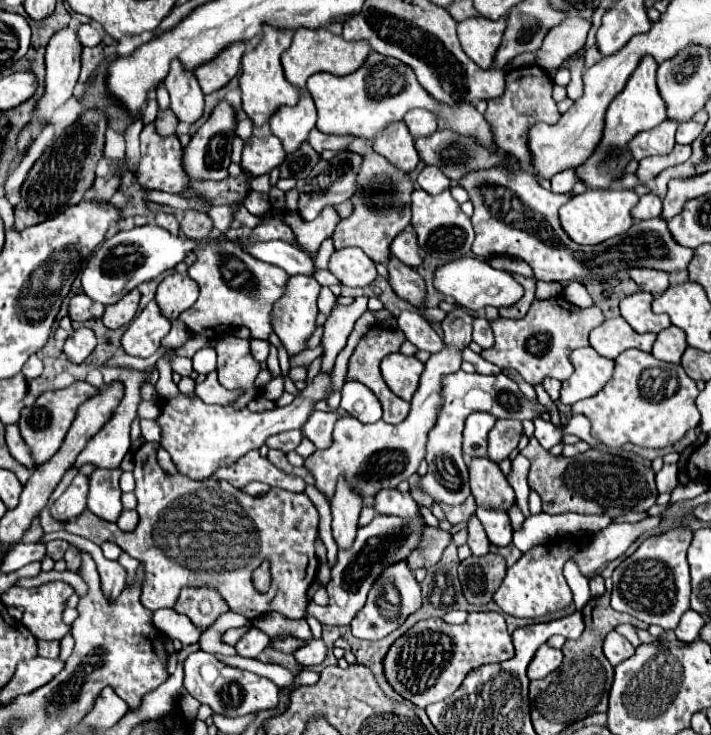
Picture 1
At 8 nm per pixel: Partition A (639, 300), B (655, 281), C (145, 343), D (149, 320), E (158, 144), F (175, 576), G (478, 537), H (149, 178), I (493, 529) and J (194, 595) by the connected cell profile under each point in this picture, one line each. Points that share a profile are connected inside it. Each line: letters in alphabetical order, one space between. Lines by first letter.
A
B
C D
E H
F
G
I
J

